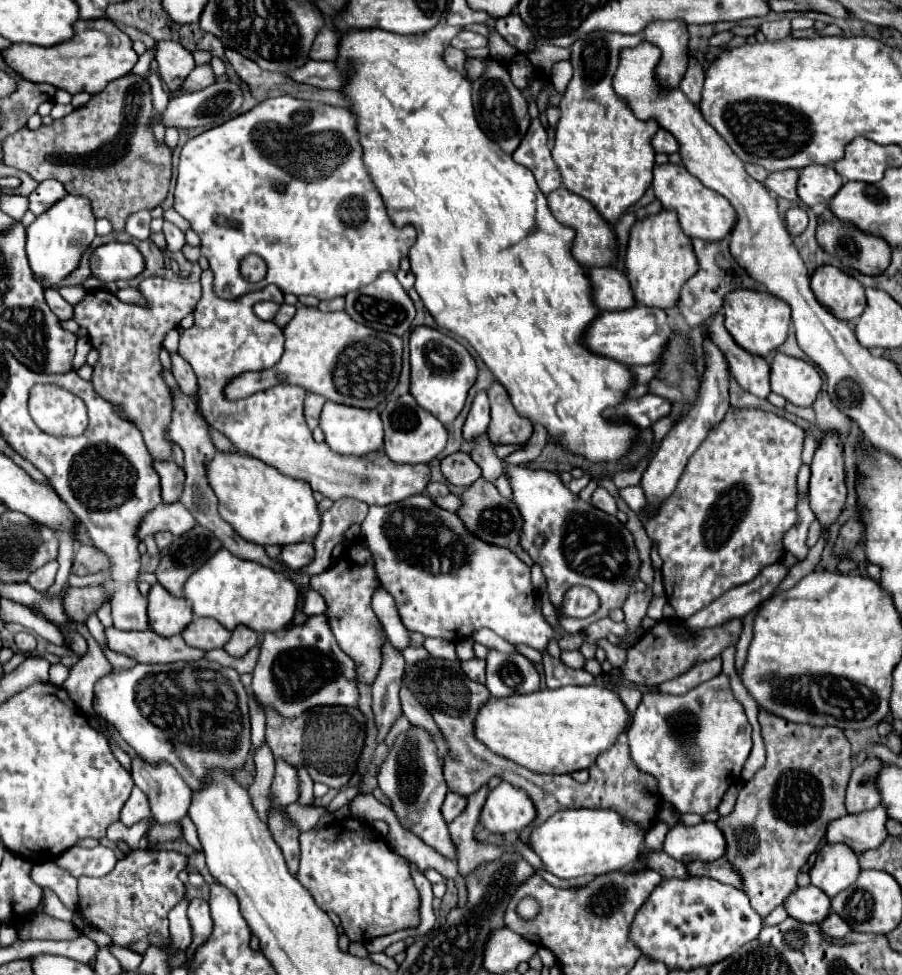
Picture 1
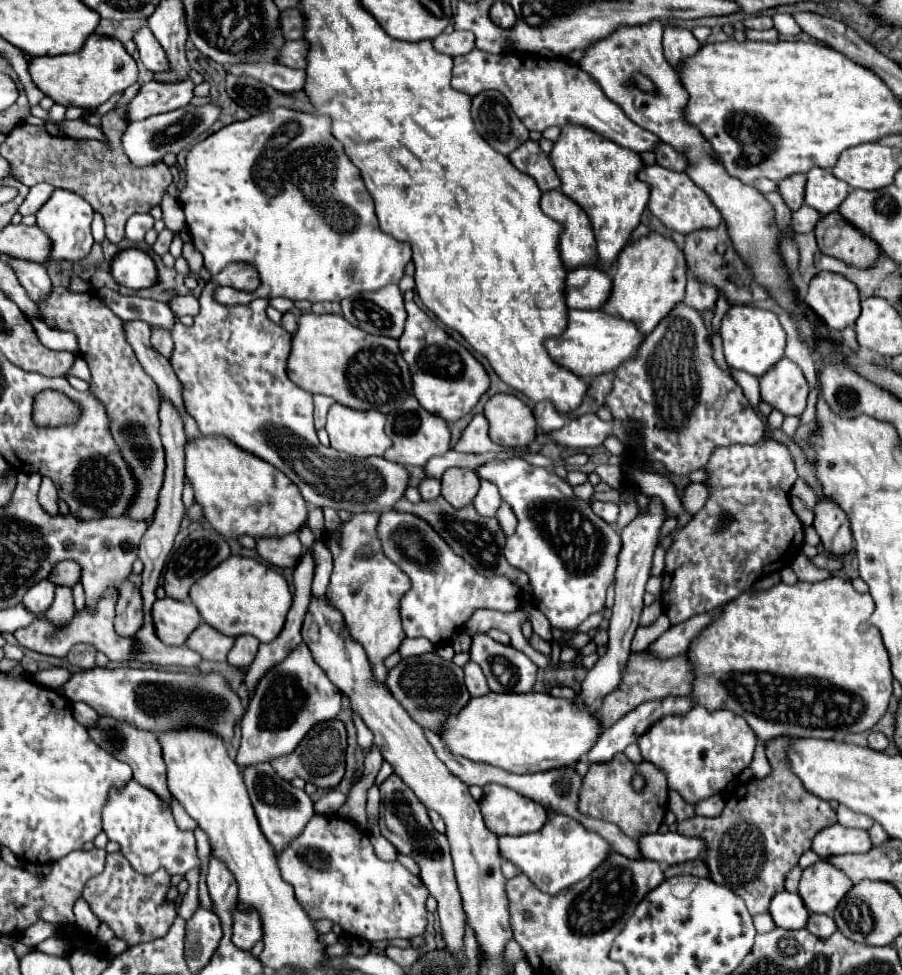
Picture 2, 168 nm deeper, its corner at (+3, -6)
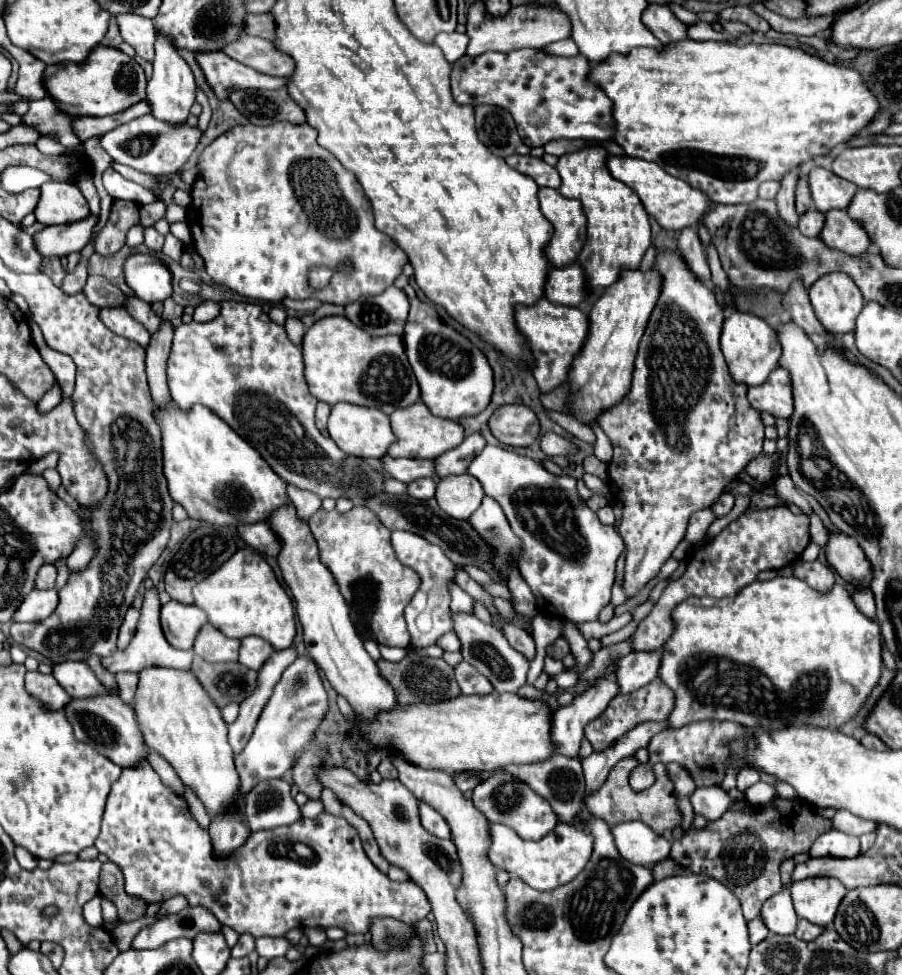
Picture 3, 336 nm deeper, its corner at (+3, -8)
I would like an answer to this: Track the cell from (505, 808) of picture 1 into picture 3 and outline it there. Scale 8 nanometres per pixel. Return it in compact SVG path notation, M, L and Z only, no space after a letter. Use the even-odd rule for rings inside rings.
M506 769L494 771L488 779L478 783L476 789L472 791L472 803L474 803L474 807L478 811L482 811L482 815L488 821L508 825L522 839L538 841L538 839L548 835L558 825L556 813L552 811L550 803L544 797L536 795L526 783L520 783L520 779L512 779L512 775L508 775Z

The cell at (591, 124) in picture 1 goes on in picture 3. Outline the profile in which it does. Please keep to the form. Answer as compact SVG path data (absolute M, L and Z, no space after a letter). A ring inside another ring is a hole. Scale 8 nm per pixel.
M588 147L576 153L562 155L556 169L562 177L560 193L568 199L578 199L588 219L586 243L578 255L578 263L588 275L592 297L598 297L602 289L618 281L622 271L640 267L646 249L652 245L648 213L638 195L608 173L606 151L602 147Z

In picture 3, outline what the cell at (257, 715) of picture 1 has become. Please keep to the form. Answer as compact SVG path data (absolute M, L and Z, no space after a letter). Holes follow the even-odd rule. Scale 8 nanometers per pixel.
M282 779L258 783L246 797L246 821L252 831L290 825L300 819L300 807Z

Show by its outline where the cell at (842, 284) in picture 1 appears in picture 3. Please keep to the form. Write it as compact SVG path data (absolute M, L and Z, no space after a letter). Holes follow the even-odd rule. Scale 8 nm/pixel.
M828 273L808 287L810 305L832 335L844 335L854 331L856 317L864 307L864 299L856 283L844 273Z

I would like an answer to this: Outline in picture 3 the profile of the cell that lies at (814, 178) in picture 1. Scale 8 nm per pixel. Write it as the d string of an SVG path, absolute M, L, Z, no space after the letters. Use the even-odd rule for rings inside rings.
M814 167L808 173L810 191L814 199L814 207L822 213L830 209L846 209L856 193L856 185L838 177L834 171L824 167Z

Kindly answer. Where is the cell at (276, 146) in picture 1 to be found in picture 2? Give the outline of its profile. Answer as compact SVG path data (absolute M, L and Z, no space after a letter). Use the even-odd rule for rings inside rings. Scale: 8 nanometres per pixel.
M278 107L274 111L254 115L254 117L246 119L246 121L236 121L236 123L226 125L220 131L212 133L204 141L196 143L188 151L188 155L186 155L186 169L184 169L184 173L186 173L186 185L180 191L178 203L180 203L180 207L182 207L184 215L186 215L186 229L190 233L190 237L192 237L192 243L204 255L204 267L210 271L210 275L220 273L232 261L252 263L258 269L258 273L260 273L260 287L254 293L244 293L244 291L234 289L234 287L220 287L220 289L216 289L216 301L220 301L220 305L222 303L224 305L244 305L244 303L250 303L250 301L254 301L258 297L266 297L266 299L286 297L286 299L292 299L292 301L306 299L310 303L342 301L342 299L352 297L352 295L362 293L362 291L376 291L376 289L382 289L384 285L398 283L402 279L402 275L404 275L406 263L412 259L412 251L410 251L408 243L396 241L394 237L390 237L390 235L380 231L378 219L376 219L376 213L374 213L372 197L370 197L370 193L364 187L360 171L356 169L356 165L352 165L352 161L344 153L344 145L340 145L340 141L336 141L336 137L332 137L332 121L330 121L330 117Z

